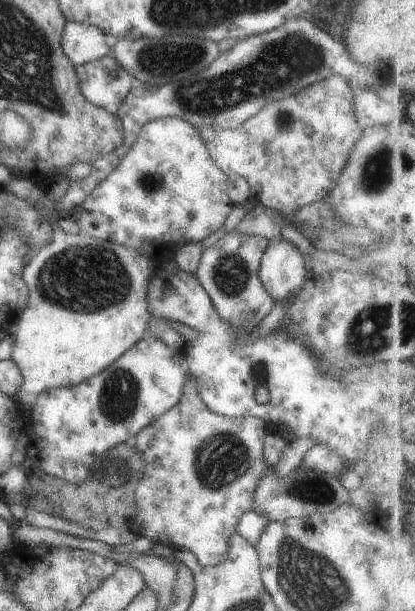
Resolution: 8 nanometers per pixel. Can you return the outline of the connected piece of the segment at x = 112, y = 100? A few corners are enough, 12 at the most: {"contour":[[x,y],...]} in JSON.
{"contour":[[112,54],[74,67],[90,105],[115,114],[131,75]]}

